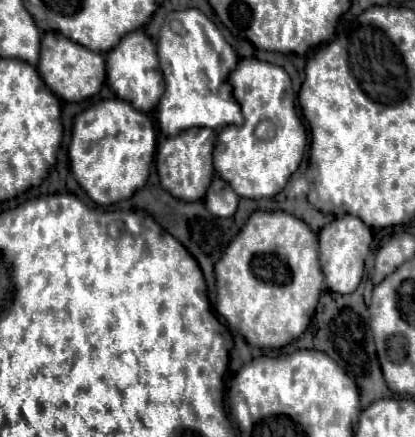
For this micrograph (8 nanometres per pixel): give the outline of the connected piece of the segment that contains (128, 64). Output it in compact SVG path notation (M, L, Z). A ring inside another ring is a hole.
M135 30L127 34L127 38L121 38L119 46L115 46L115 50L107 54L107 82L119 98L131 102L137 110L143 112L155 110L163 94L163 76L161 76L155 44L143 30Z

